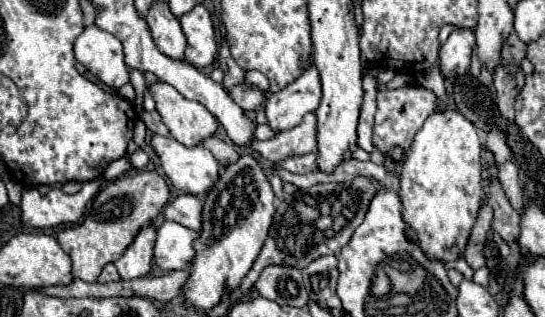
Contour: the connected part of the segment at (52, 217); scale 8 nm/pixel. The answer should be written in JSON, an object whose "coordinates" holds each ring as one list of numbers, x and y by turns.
{"coordinates":[[98,178,82,184,81,190,73,195,64,193,60,187,52,187,46,195,40,195,38,189,24,189,20,201,20,221,28,227,56,227,60,224,77,224,84,214,87,203,100,191,105,179]]}

